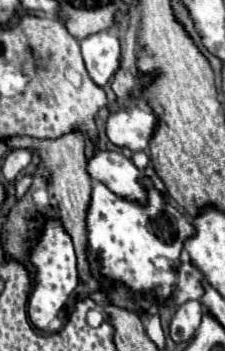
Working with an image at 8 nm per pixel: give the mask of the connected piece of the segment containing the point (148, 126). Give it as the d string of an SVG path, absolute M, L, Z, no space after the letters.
M132 106L110 114L106 122L106 136L112 144L120 148L130 148L132 152L148 150L156 126L158 118L152 110Z

